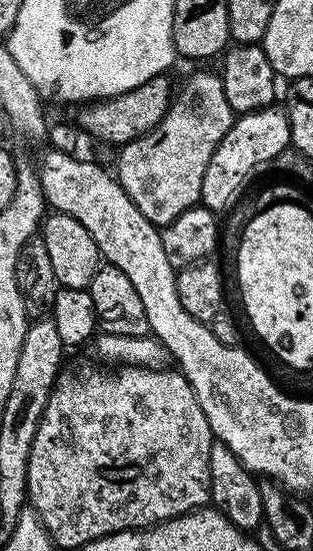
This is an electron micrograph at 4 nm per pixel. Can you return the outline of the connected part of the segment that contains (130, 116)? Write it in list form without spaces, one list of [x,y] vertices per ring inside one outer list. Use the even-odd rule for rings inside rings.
[[[169,75],[154,76],[148,82],[136,86],[119,96],[107,96],[105,100],[86,102],[77,109],[76,124],[83,133],[95,136],[106,144],[121,146],[131,144],[161,122],[164,114],[170,109],[172,87],[170,88]]]

